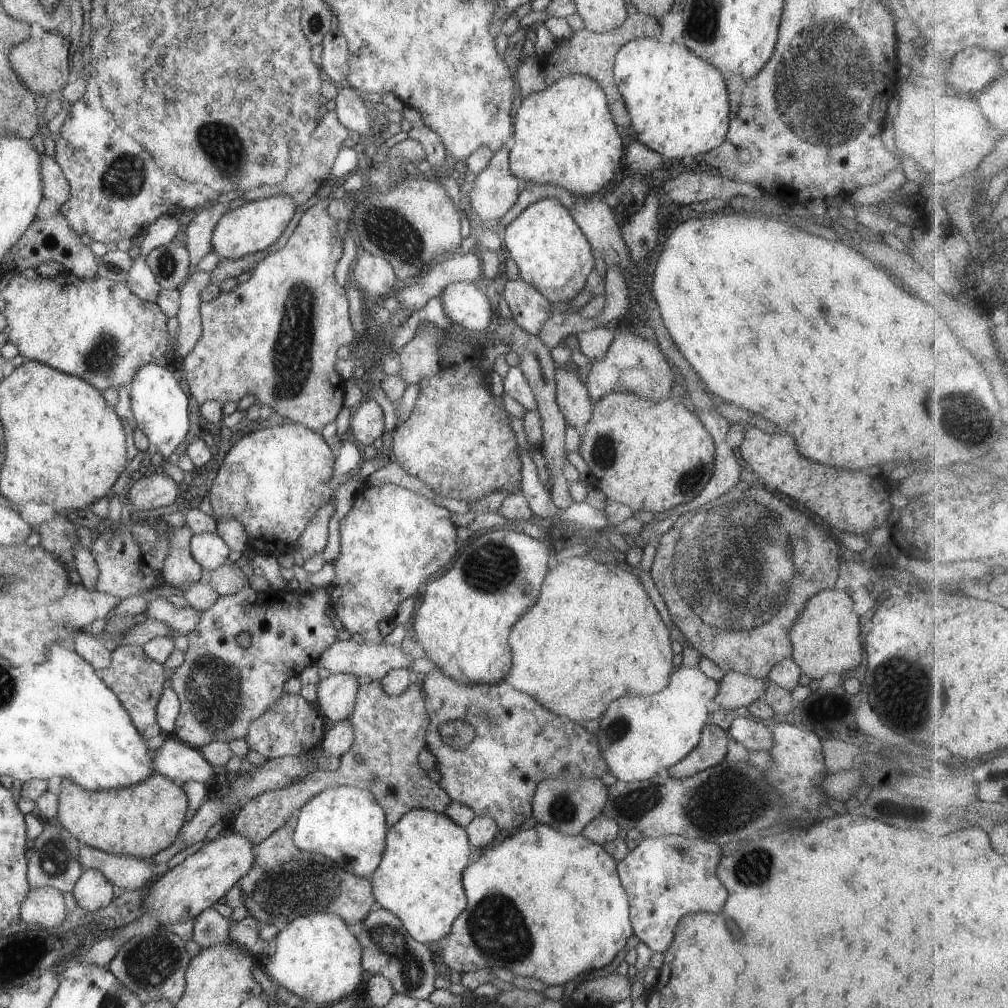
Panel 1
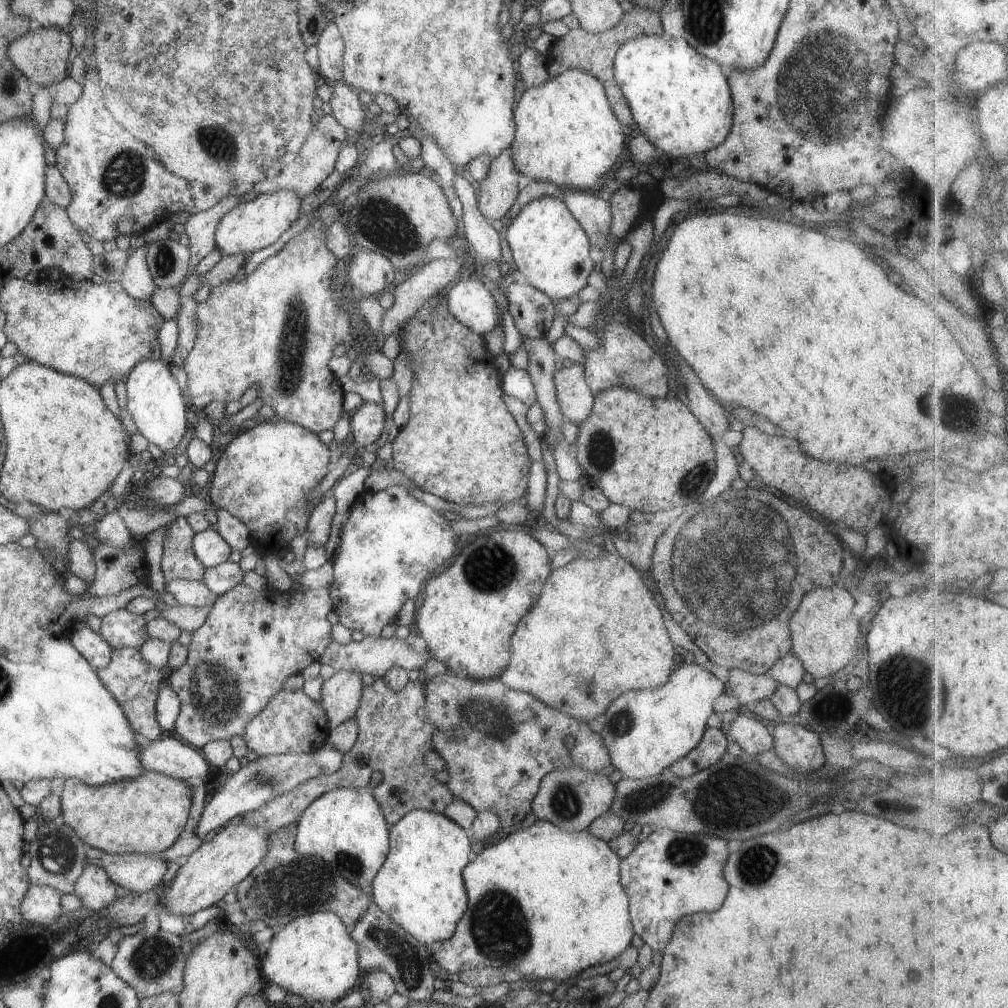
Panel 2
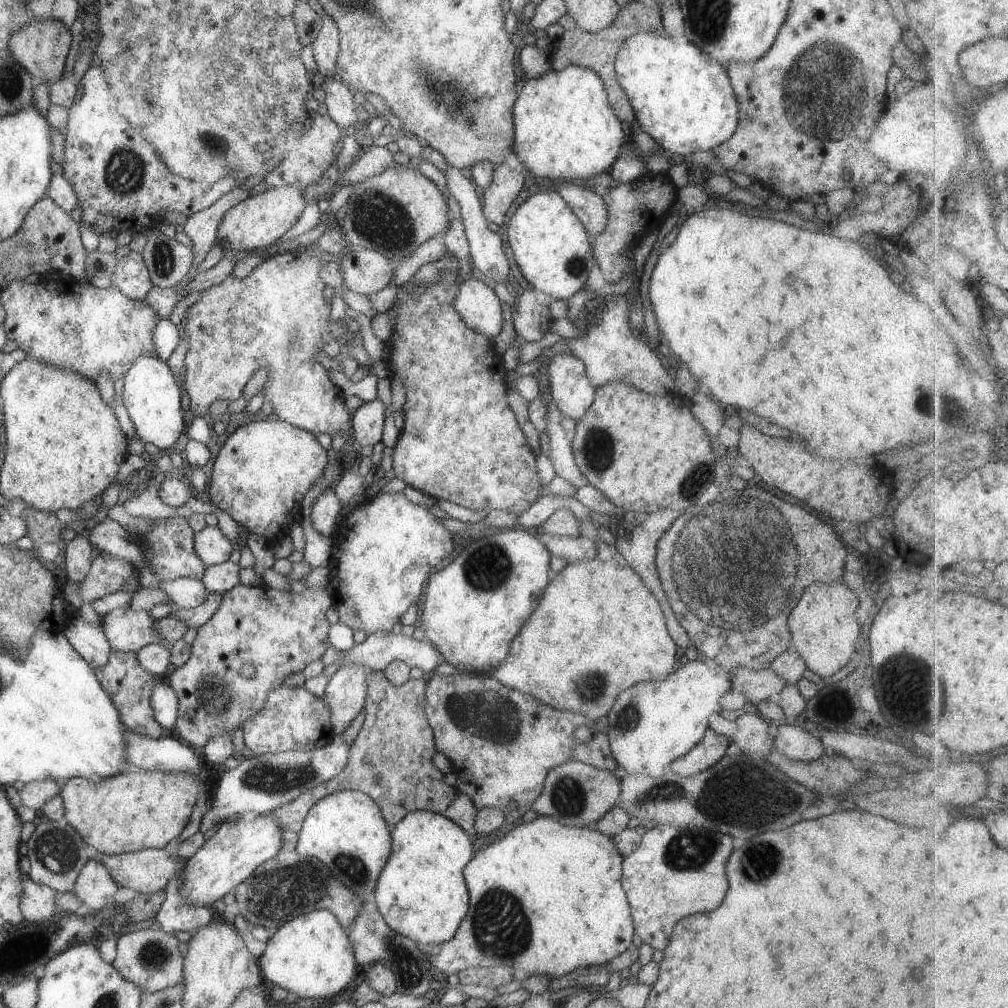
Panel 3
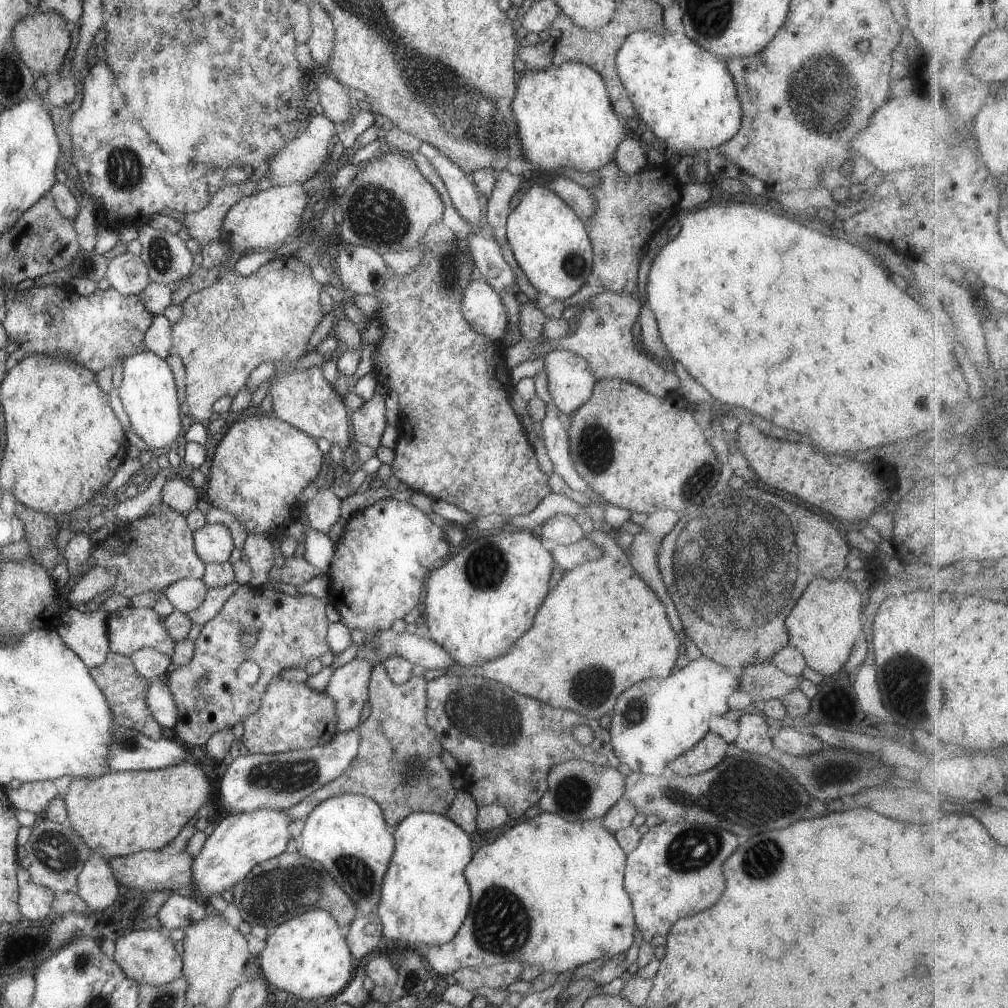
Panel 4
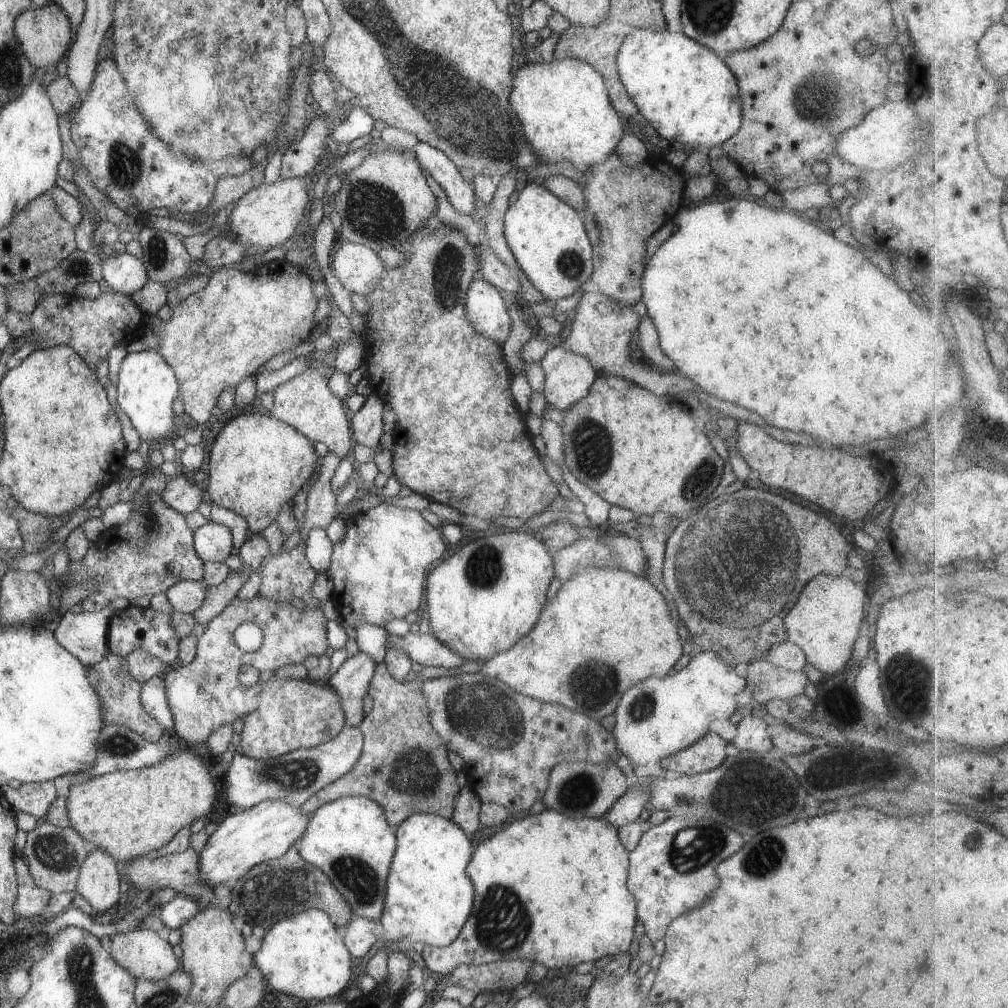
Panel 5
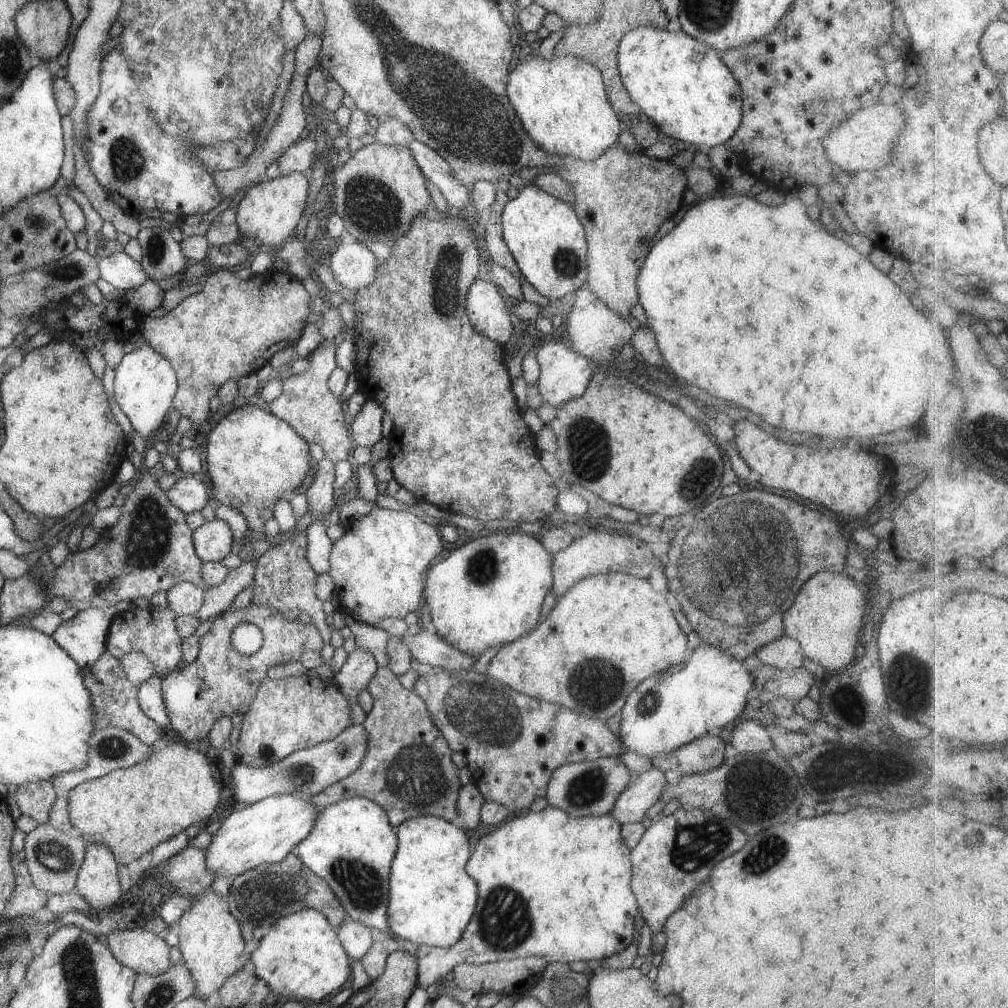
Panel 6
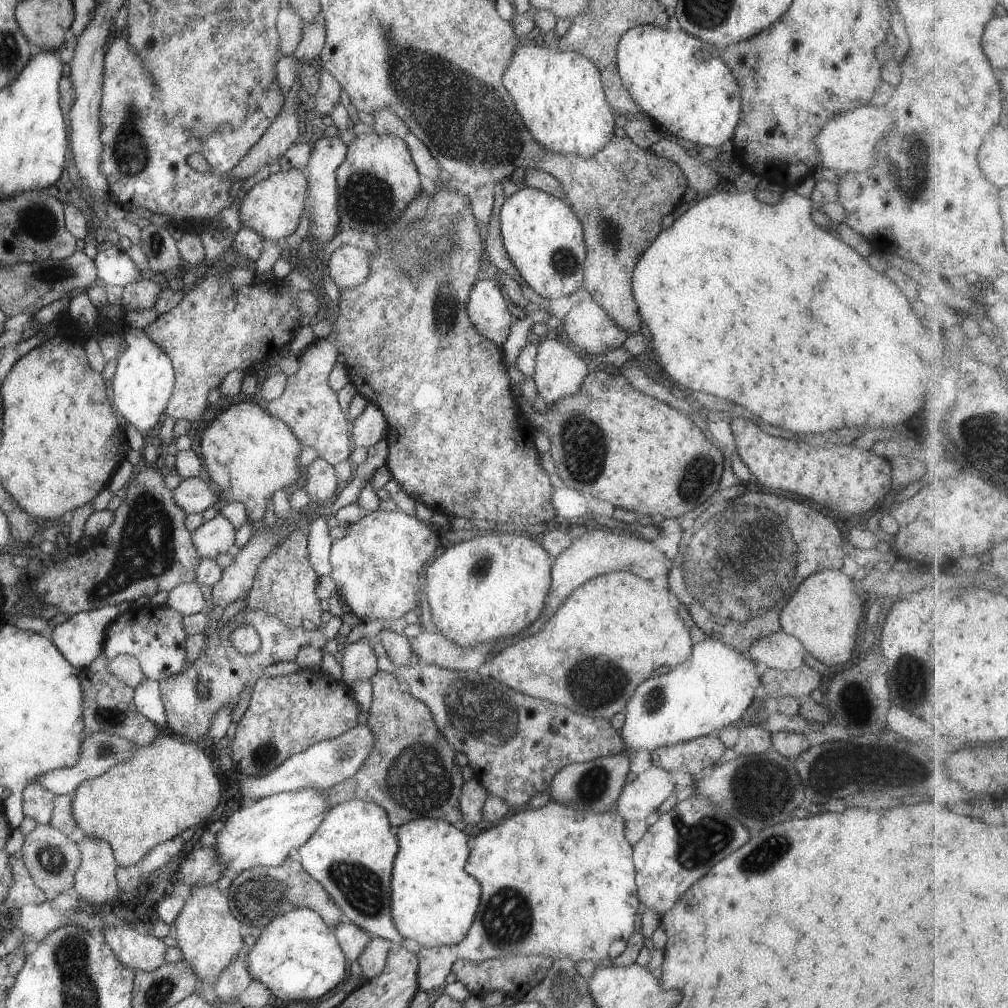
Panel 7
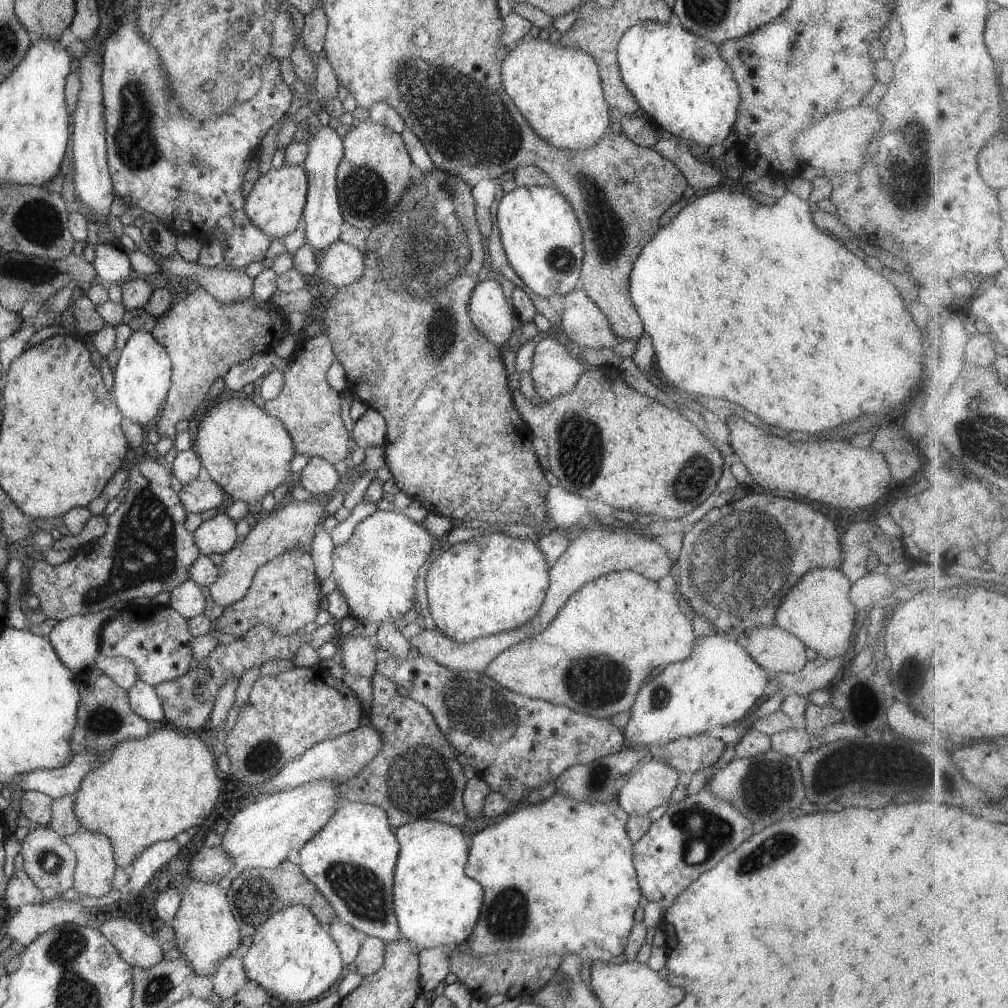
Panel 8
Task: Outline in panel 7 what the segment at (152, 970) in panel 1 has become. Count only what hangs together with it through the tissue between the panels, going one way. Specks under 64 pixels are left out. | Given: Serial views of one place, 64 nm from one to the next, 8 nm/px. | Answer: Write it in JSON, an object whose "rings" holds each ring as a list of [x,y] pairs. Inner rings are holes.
{"rings":[[[127,925],[107,928],[100,937],[109,945],[115,958],[132,971],[151,972],[164,963],[166,946],[162,939],[137,932]]]}

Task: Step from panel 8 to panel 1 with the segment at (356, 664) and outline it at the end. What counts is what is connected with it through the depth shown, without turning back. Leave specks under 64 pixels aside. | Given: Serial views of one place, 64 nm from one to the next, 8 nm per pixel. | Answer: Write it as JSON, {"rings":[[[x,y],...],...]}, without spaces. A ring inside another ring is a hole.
{"rings":[[[331,673],[317,682],[316,705],[320,714],[331,723],[339,723],[352,713],[359,680],[348,673]]]}

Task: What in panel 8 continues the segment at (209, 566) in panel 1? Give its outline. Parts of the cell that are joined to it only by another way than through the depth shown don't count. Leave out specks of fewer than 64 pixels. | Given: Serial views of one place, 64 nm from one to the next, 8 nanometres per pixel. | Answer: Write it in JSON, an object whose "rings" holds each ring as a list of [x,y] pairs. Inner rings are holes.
{"rings":[[[222,510],[212,518],[203,521],[192,532],[194,545],[197,546],[201,555],[209,555],[212,553],[223,554],[227,552],[234,544],[235,522],[231,518],[227,518]]]}

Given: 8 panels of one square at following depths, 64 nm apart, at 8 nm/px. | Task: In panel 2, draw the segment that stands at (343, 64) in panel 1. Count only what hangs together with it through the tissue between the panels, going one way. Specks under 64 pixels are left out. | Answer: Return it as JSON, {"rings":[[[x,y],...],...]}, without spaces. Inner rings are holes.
{"rings":[[[329,22],[322,29],[321,35],[315,44],[315,49],[316,60],[319,61],[317,74],[328,83],[342,81],[340,72],[343,51],[342,39],[337,26],[333,22]]]}

